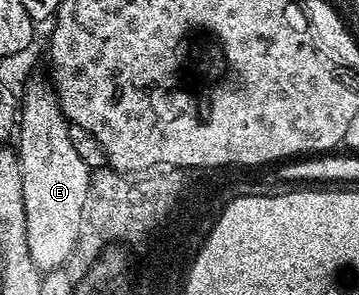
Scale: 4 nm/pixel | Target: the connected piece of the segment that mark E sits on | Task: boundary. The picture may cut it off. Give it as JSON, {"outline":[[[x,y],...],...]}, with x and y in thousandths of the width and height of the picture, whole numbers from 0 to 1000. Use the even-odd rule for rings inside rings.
{"outline":[[[89,268],[61,332],[56,319],[45,519],[50,553],[61,563],[78,854],[89,868],[89,895],[111,922],[156,915],[192,892],[201,834],[220,797],[217,719],[231,715],[245,664],[256,573],[203,502],[189,468],[192,427],[162,346],[162,308],[148,275]]]}

